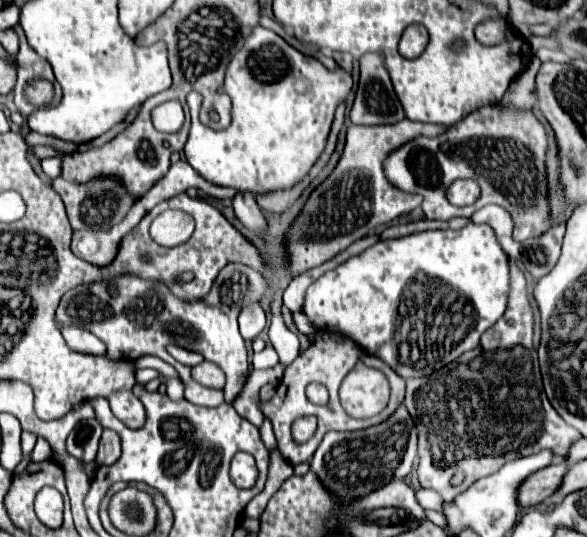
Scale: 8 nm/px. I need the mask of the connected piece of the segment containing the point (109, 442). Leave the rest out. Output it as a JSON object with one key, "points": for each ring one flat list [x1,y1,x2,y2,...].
{"points":[[103,430,103,436,101,436,101,444,99,444,99,452,97,452,95,462,99,466,111,466,119,456,121,456,119,436,115,436,115,432,111,432,111,430]]}

